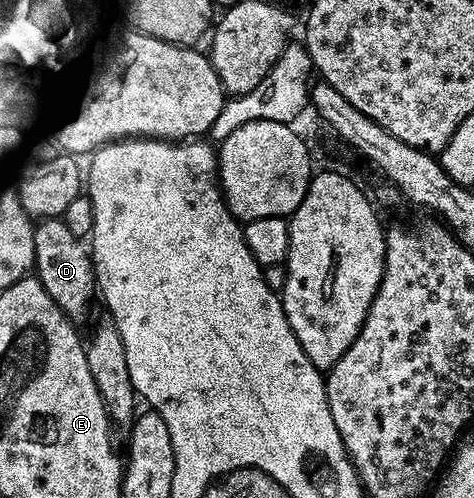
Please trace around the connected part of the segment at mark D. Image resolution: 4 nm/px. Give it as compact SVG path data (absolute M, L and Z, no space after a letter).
M46 218L35 226L34 273L39 282L49 292L49 296L67 313L68 318L80 320L91 310L91 301L97 298L95 263L84 239L69 232L63 218Z

